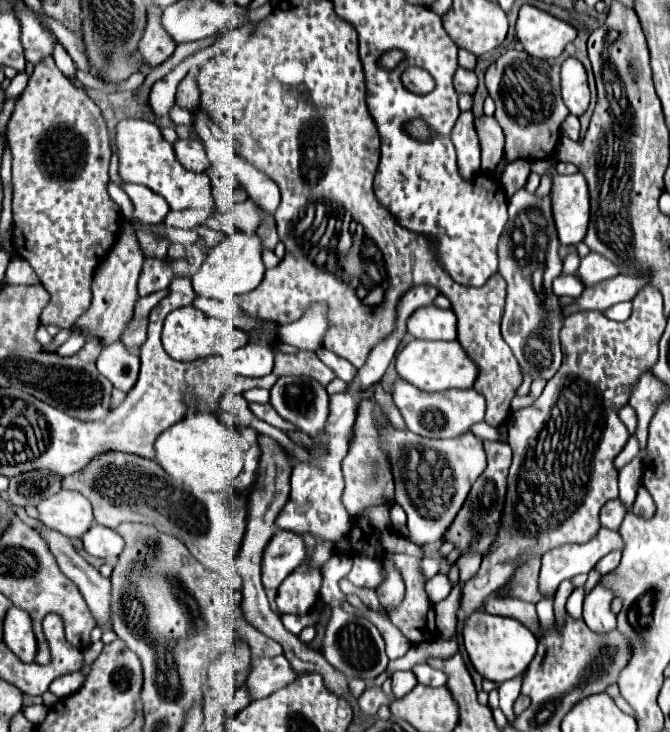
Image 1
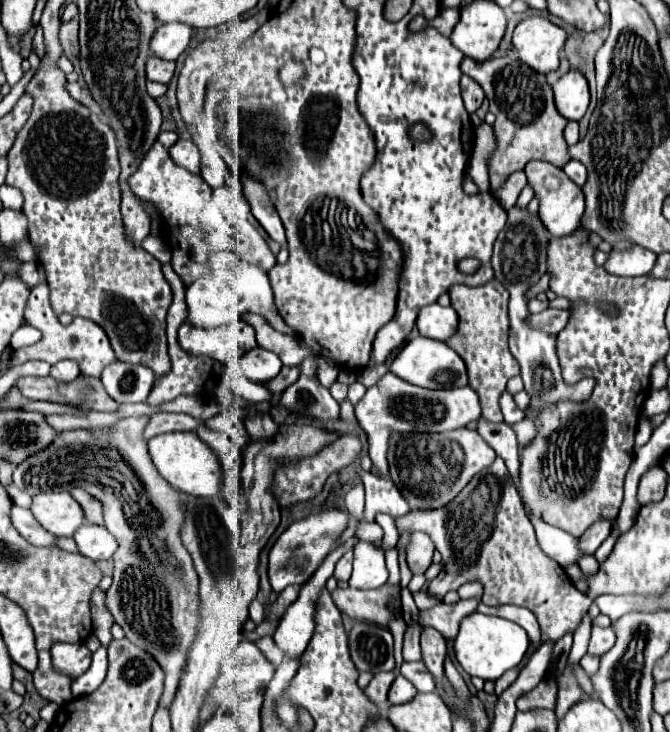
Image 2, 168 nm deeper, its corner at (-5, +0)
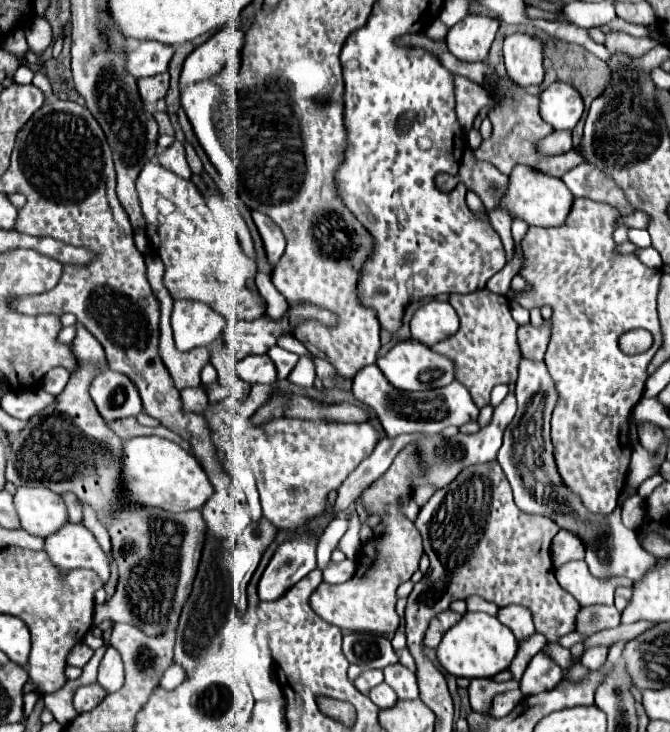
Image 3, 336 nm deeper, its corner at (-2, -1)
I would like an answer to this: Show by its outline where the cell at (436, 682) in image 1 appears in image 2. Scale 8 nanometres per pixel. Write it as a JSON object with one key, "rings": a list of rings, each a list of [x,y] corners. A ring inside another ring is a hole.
{"rings":[[[415,661],[415,663],[403,663],[401,665],[401,675],[407,677],[419,693],[431,693],[435,691],[435,679],[433,675],[425,669],[423,661]]]}

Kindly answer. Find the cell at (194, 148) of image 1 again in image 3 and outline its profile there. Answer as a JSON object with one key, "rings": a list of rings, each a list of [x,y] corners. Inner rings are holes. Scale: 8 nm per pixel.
{"rings":[[[174,140],[170,148],[166,148],[160,156],[158,156],[158,162],[166,168],[166,170],[172,170],[176,176],[180,178],[190,178],[192,172],[190,172],[190,166],[186,162],[186,154],[184,154],[184,146],[182,142]]]}

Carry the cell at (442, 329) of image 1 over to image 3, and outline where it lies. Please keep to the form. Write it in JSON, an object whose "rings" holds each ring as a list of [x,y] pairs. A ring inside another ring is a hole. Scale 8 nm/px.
{"rings":[[[432,300],[420,306],[410,320],[412,338],[424,346],[434,346],[440,340],[450,338],[458,330],[458,314],[448,302]]]}

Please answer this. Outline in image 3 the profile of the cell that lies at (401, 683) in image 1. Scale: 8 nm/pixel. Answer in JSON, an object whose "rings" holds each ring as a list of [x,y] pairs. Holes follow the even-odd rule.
{"rings":[[[382,682],[380,686],[376,686],[374,690],[370,690],[370,696],[368,696],[378,708],[390,708],[390,706],[394,706],[396,704],[396,694],[394,694],[394,690],[390,690],[390,686],[386,684],[386,682]]]}

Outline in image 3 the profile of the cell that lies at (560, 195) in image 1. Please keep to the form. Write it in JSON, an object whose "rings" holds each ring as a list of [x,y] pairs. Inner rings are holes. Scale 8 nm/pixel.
{"rings":[[[516,166],[508,176],[508,184],[498,202],[498,208],[506,210],[512,218],[524,220],[526,224],[562,226],[562,222],[566,220],[566,216],[572,208],[572,202],[574,202],[574,196],[570,194],[570,190],[566,190],[566,186],[562,186],[560,178],[542,174],[528,166]]]}

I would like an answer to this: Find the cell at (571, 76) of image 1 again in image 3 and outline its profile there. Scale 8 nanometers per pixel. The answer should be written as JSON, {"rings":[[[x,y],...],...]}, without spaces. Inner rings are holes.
{"rings":[[[554,82],[550,84],[542,94],[540,94],[540,112],[542,118],[554,128],[554,130],[572,130],[582,112],[582,96],[578,90],[574,90],[570,84],[564,82]]]}

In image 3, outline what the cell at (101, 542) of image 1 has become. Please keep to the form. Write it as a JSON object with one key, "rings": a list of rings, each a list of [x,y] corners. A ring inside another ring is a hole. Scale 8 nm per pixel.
{"rings":[[[66,524],[62,530],[50,534],[44,542],[44,550],[60,574],[76,568],[90,568],[98,572],[104,584],[110,578],[106,554],[98,546],[92,532],[82,524]]]}

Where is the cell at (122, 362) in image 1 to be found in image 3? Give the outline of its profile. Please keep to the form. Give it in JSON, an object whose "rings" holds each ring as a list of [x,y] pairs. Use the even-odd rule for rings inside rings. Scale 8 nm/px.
{"rings":[[[104,370],[92,380],[90,396],[106,424],[120,418],[138,416],[142,412],[136,386],[130,382],[130,378],[114,370]]]}

